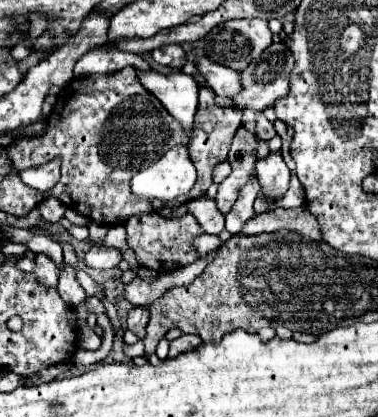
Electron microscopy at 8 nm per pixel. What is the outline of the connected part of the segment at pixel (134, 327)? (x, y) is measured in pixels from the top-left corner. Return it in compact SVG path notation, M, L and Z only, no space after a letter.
M133 307L127 315L127 329L133 331L139 339L145 337L145 327L149 323L149 309L147 307Z

